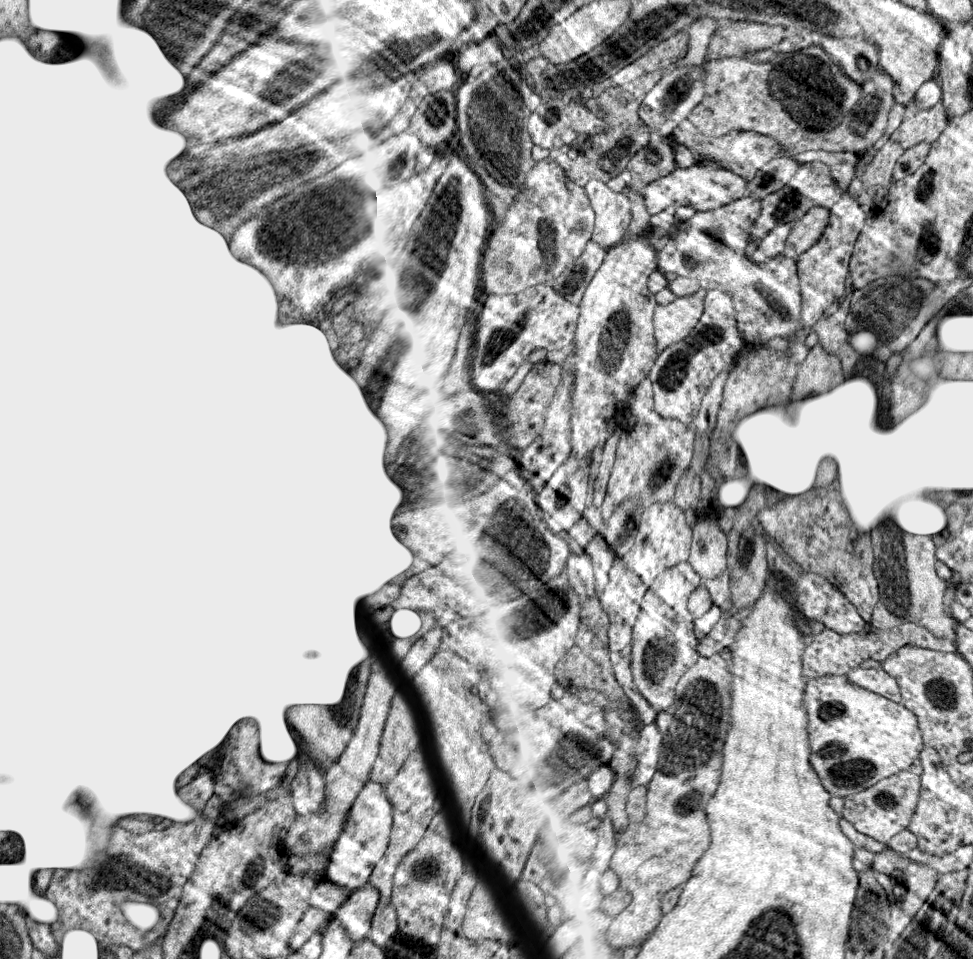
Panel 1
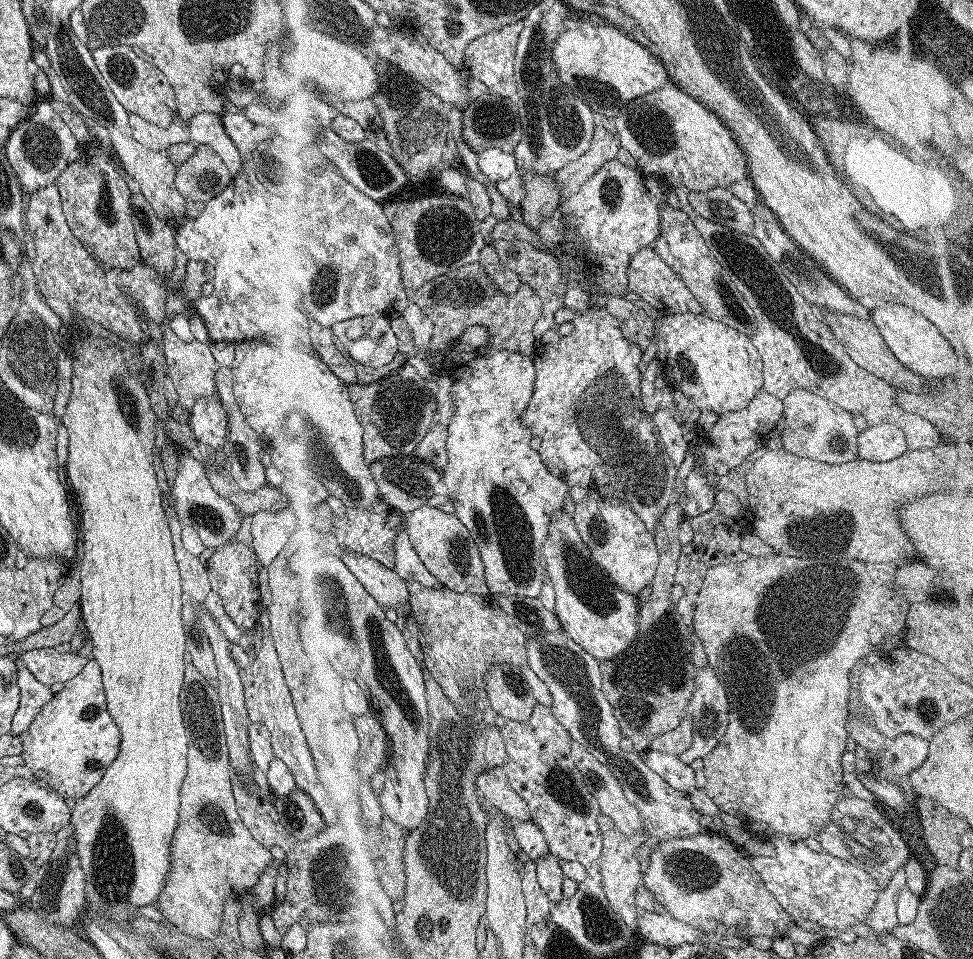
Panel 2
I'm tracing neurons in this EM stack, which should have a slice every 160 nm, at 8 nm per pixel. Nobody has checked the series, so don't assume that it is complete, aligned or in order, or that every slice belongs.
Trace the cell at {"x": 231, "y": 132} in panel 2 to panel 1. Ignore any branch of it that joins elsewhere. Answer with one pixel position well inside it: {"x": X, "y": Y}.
{"x": 665, "y": 105}

